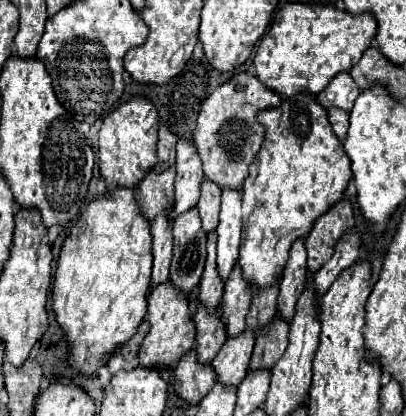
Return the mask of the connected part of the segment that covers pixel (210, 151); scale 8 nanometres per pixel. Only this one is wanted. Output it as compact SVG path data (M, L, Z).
M247 71L235 73L227 83L219 85L201 105L193 141L203 161L205 177L219 187L239 189L249 173L249 165L263 143L263 127L255 123L255 113L265 107L279 107L281 97L265 87L257 75Z

